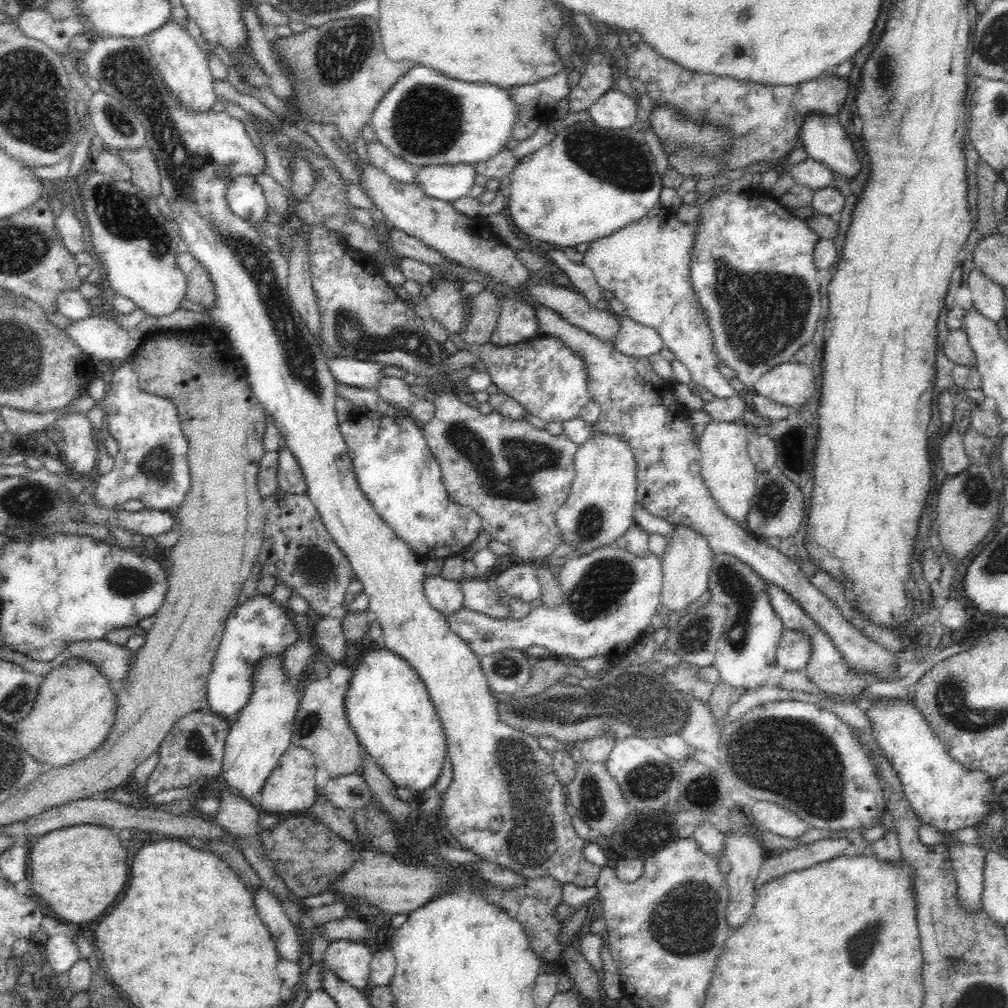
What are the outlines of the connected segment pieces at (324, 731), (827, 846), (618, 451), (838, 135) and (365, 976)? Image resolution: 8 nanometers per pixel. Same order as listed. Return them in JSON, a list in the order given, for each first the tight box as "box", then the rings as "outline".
[{"box":[291,676,363,778],"outline":[[[328,676],[306,684],[291,726],[292,743],[308,750],[314,757],[315,766],[326,770],[331,778],[357,773],[363,765],[363,748],[344,711],[347,689],[332,684]]]},{"box":[755,836,851,889],"outline":[[[842,836],[822,838],[794,850],[782,850],[782,852],[770,854],[767,852],[755,887],[759,889],[782,874],[803,870],[809,868],[808,866],[840,857],[851,845],[850,840]]]},{"box":[556,428,637,554],"outline":[[[594,428],[592,434],[578,445],[573,458],[575,477],[566,502],[558,509],[556,522],[564,535],[564,542],[574,545],[577,554],[590,553],[604,545],[614,544],[632,525],[637,525],[634,518],[637,504],[637,472],[635,454],[632,447],[623,438],[612,436]]]},{"box":[798,114,860,178],"outline":[[[808,114],[798,130],[798,146],[802,146],[808,157],[823,162],[847,178],[860,172],[860,161],[856,151],[852,148],[852,141],[844,131],[845,127],[840,124],[839,118],[834,114]]]},{"box":[323,940,372,991],"outline":[[[332,940],[323,960],[332,972],[354,988],[362,991],[368,986],[372,952],[364,942]]]}]

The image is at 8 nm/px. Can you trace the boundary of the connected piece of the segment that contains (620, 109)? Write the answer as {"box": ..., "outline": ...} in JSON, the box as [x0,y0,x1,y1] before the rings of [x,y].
{"box":[588,88,641,130],"outline":[[[612,88],[602,94],[588,110],[590,120],[594,120],[596,126],[610,130],[622,130],[632,126],[636,120],[641,120],[638,100],[618,88]]]}

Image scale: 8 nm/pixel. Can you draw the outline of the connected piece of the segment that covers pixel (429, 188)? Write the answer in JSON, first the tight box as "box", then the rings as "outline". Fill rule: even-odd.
{"box":[415,164,477,201],"outline":[[[471,164],[423,166],[416,170],[415,182],[428,196],[453,201],[470,194],[477,175]]]}

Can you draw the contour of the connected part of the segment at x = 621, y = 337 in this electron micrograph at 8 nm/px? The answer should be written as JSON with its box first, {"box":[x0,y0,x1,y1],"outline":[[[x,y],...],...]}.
{"box":[608,315,664,359],"outline":[[[623,315],[619,317],[618,333],[608,341],[616,351],[636,359],[659,353],[664,346],[656,330],[640,325]]]}

